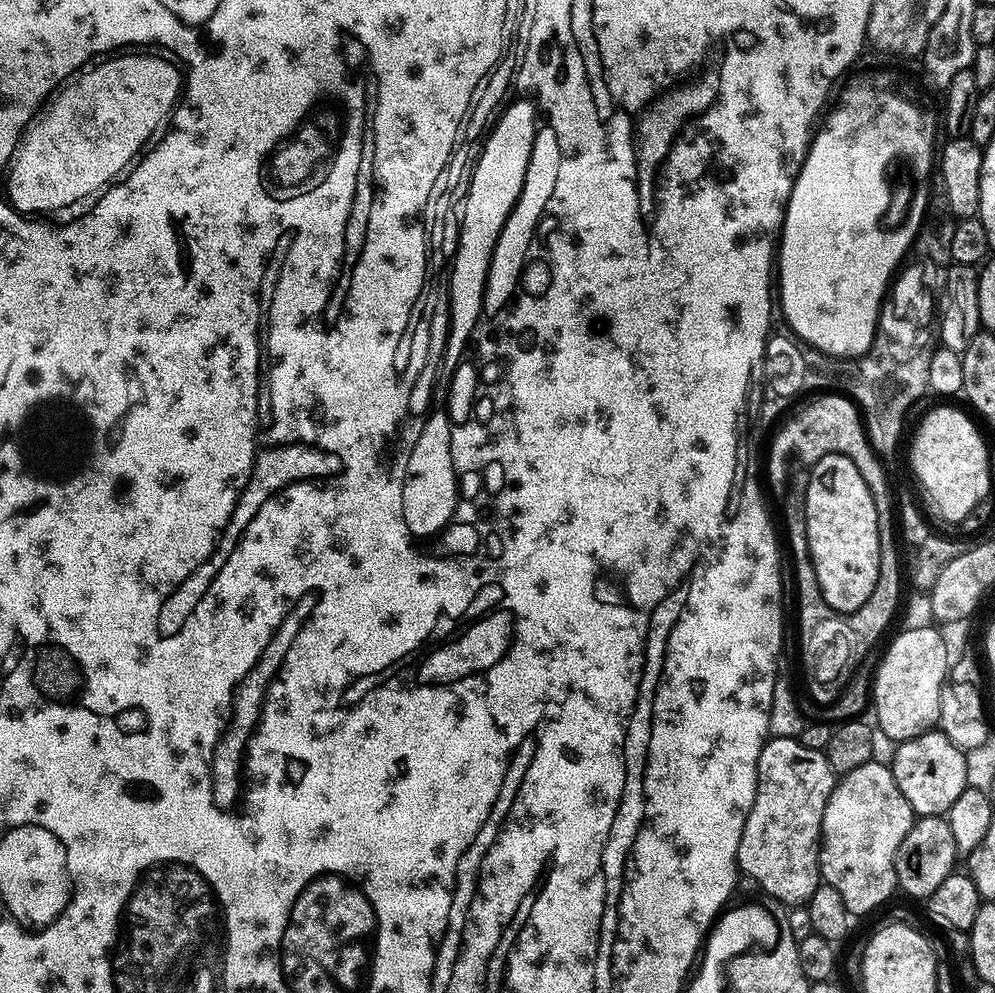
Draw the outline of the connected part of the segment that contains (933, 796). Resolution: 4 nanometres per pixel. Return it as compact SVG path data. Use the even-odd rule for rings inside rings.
M933 730L924 732L920 736L915 736L909 740L899 741L895 745L896 753L890 759L890 767L894 774L894 782L898 782L898 790L906 798L906 802L910 802L913 813L917 817L921 816L944 816L950 810L950 806L954 806L954 802L958 799L958 794L962 794L964 789L969 787L967 782L967 762L965 753L954 742L950 742L950 738L945 732Z

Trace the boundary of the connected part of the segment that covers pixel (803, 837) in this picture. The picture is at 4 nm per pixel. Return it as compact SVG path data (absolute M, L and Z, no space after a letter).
M782 738L769 739L764 745L762 754L758 758L758 778L756 779L756 797L754 806L746 818L746 826L742 830L742 842L738 842L738 858L736 859L739 871L745 876L754 878L758 881L761 893L766 897L773 896L776 900L781 900L784 904L807 905L808 900L814 894L816 887L822 882L820 875L820 832L822 830L822 818L826 810L826 802L830 798L832 788L838 779L837 773L832 771L830 762L824 752L810 750L807 746L802 746L799 739Z

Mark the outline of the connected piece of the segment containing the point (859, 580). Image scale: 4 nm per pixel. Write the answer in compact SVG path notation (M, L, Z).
M826 454L821 460L815 461L811 468L812 473L807 473L806 476L808 489L804 499L804 533L808 539L814 574L818 578L822 598L826 598L826 602L835 612L857 612L865 602L871 600L880 573L878 510L862 474L858 474L858 466L854 466L848 456Z

